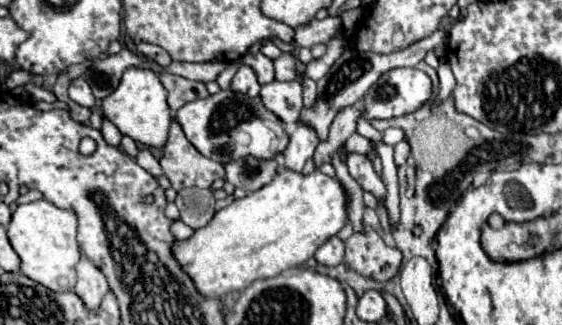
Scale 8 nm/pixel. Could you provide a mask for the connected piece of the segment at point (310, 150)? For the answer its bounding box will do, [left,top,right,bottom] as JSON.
[284,122,320,172]

